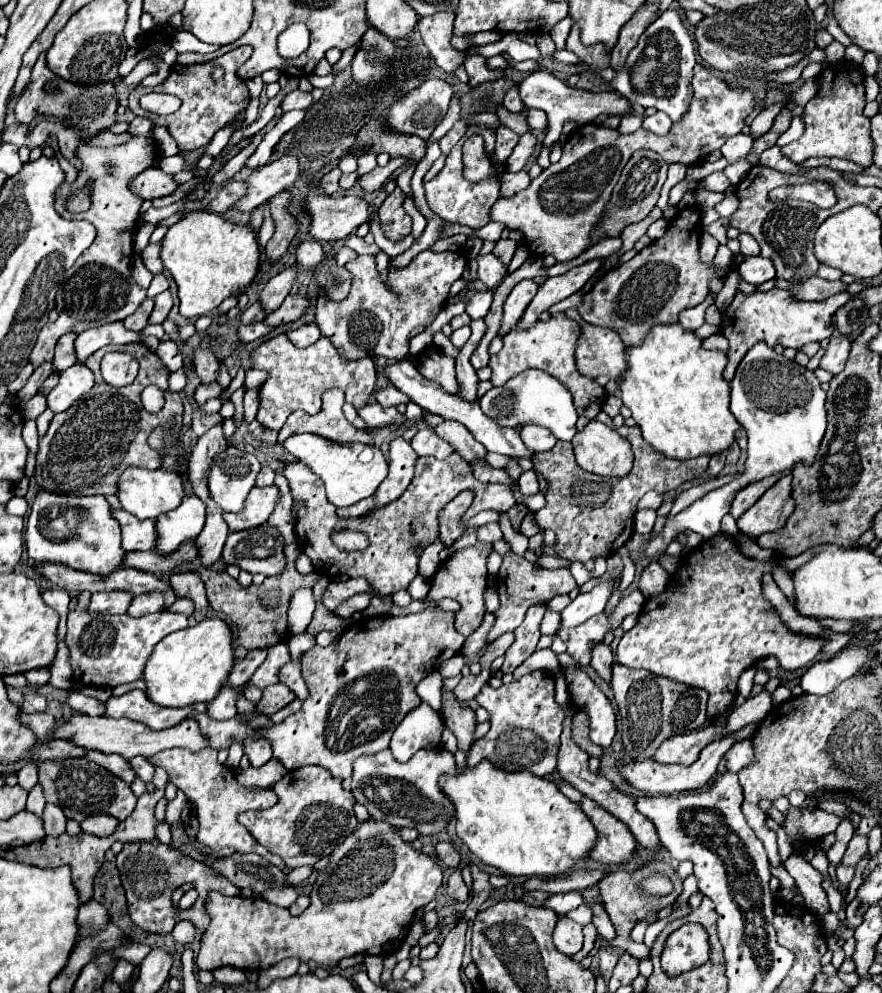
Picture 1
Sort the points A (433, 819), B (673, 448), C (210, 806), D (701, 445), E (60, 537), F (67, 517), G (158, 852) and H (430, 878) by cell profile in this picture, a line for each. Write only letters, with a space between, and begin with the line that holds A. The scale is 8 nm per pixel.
A
B D
C
E F
G
H

